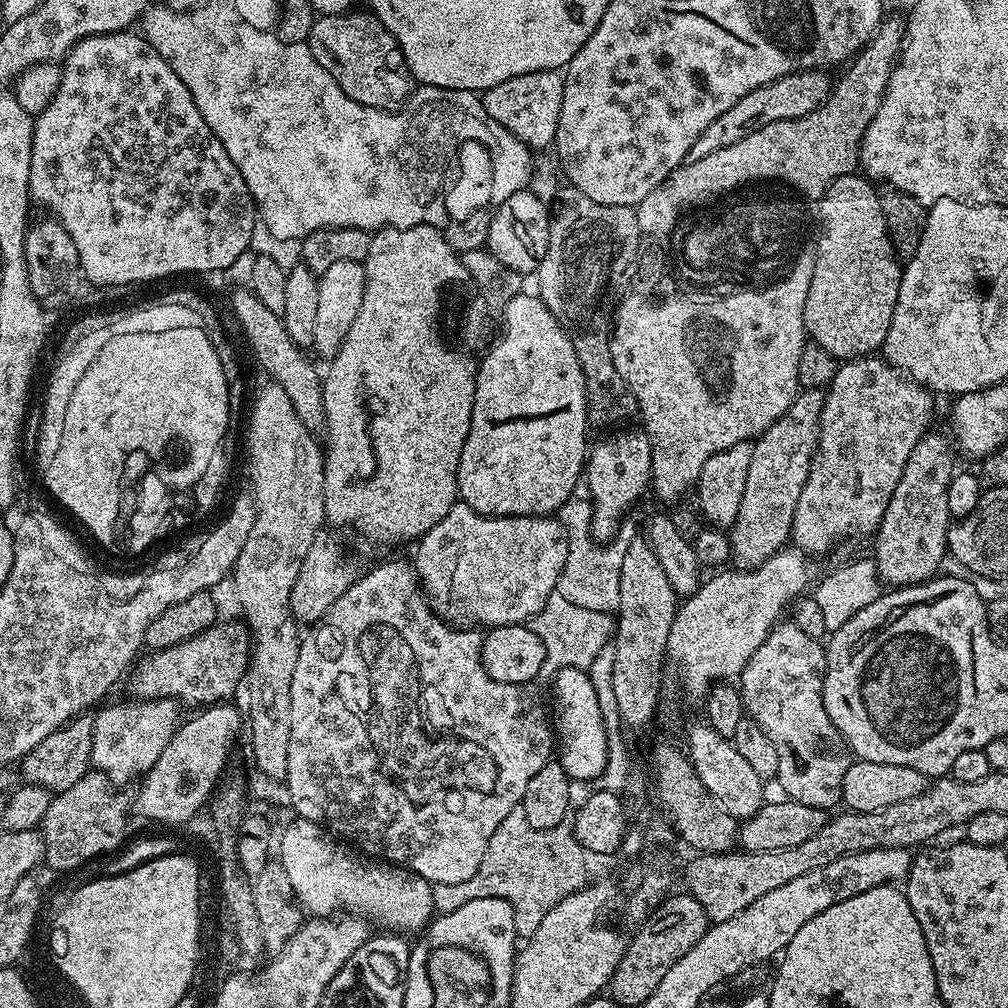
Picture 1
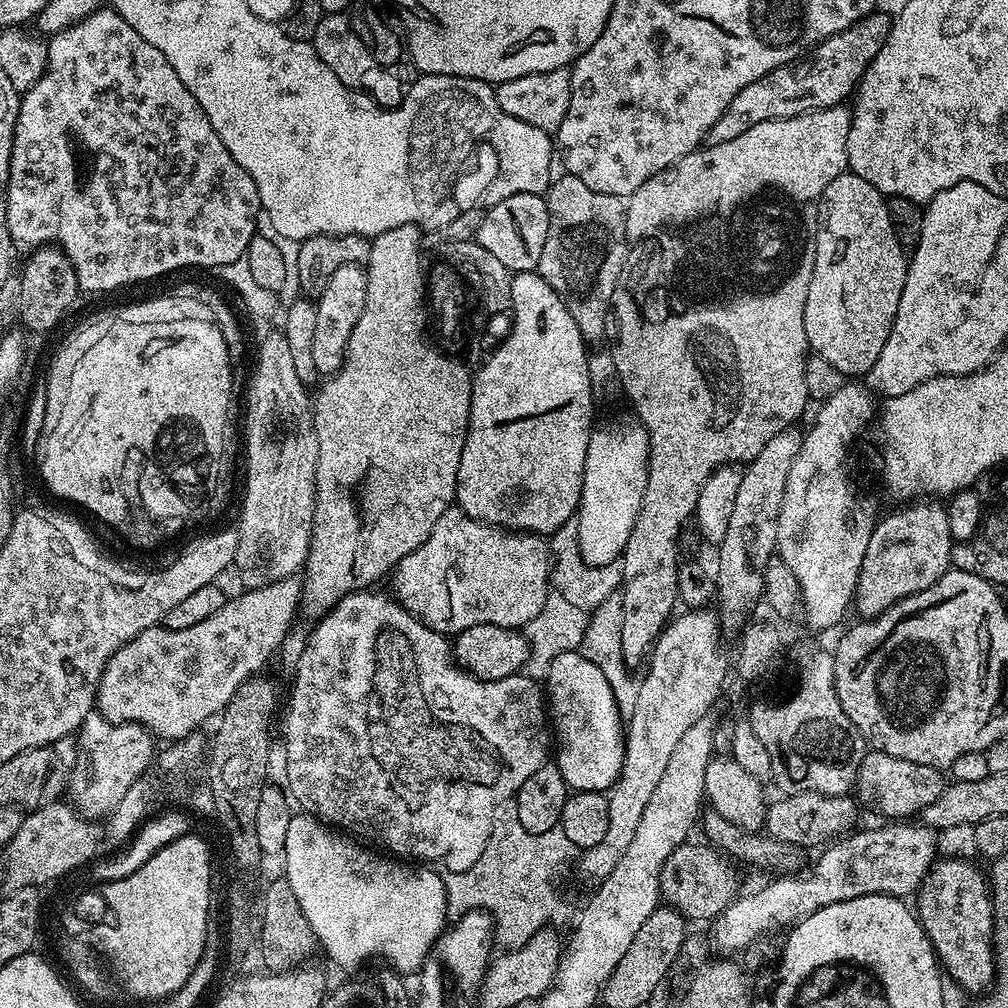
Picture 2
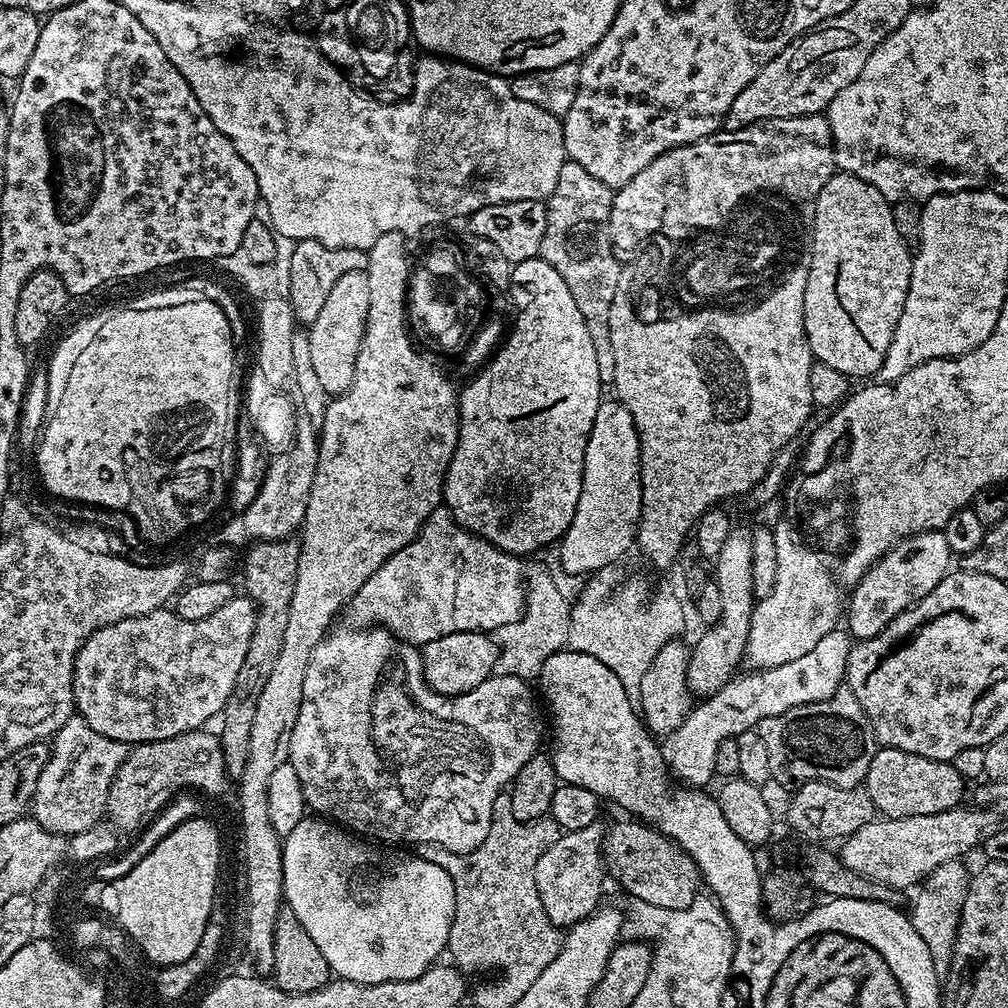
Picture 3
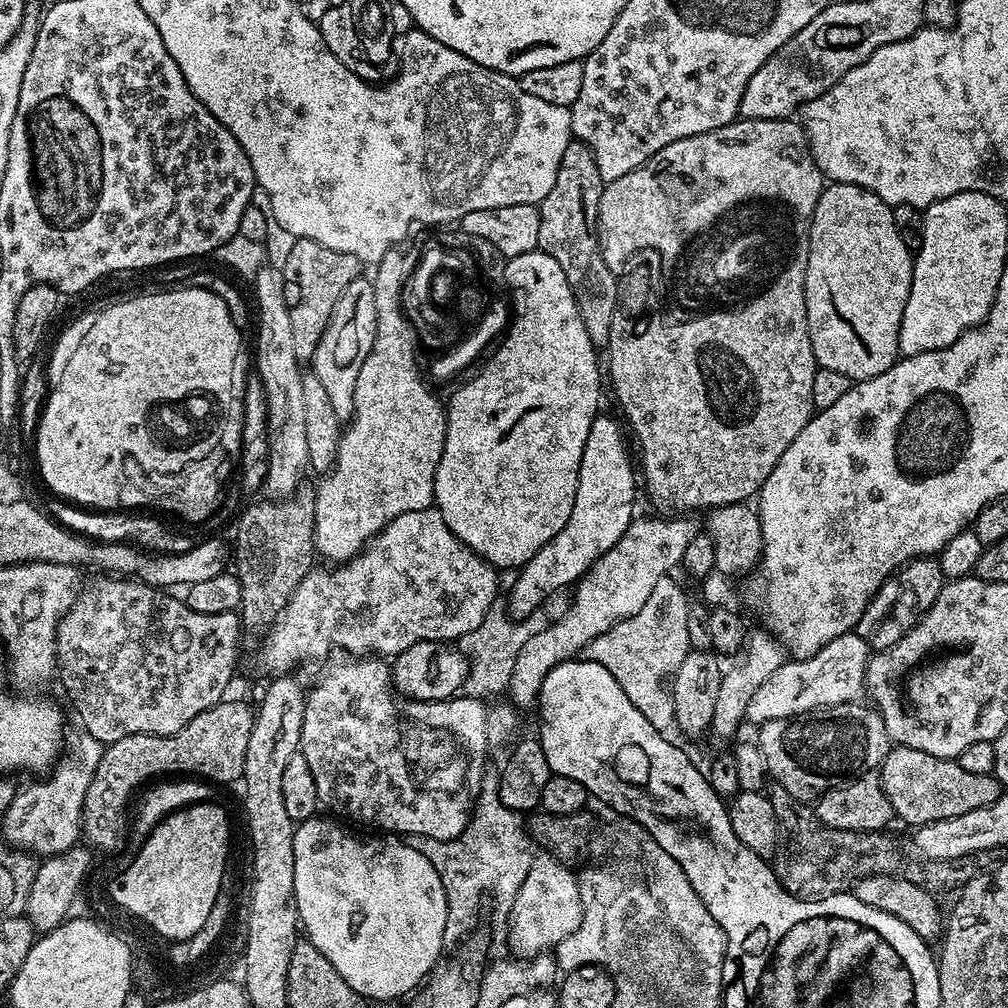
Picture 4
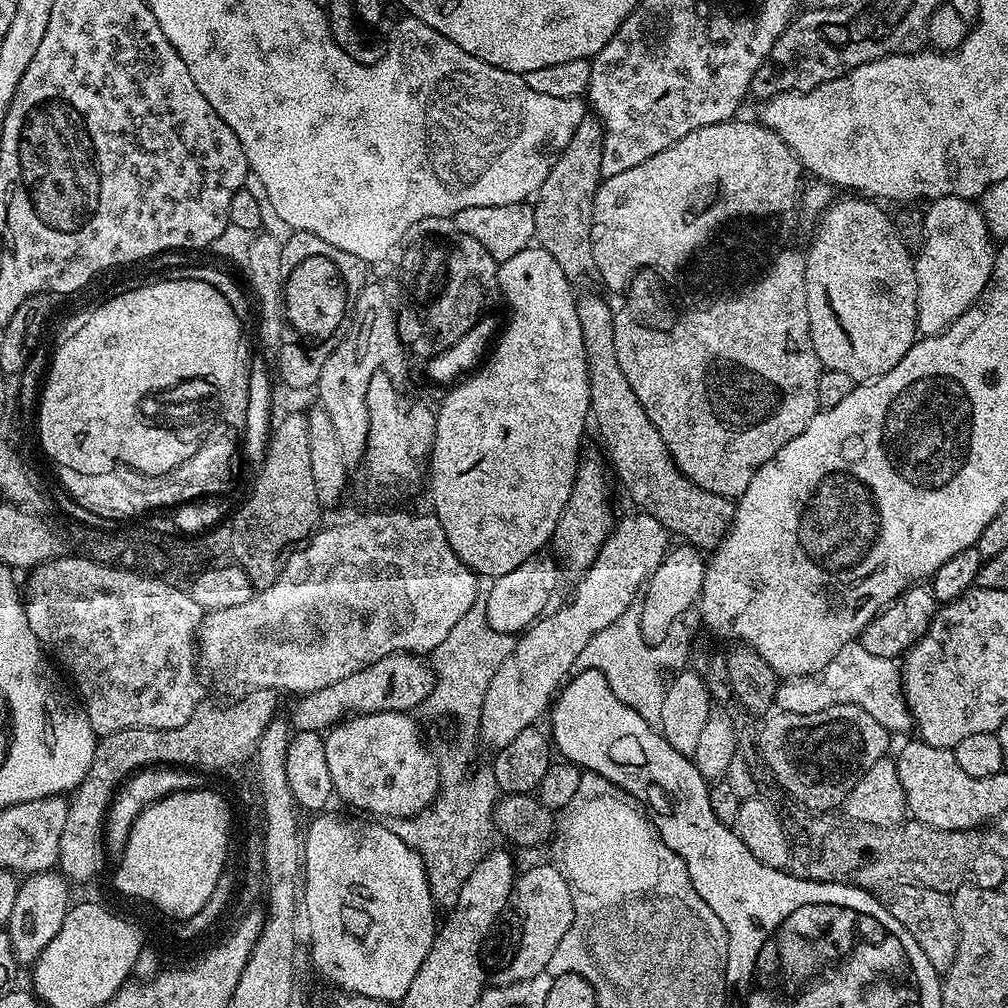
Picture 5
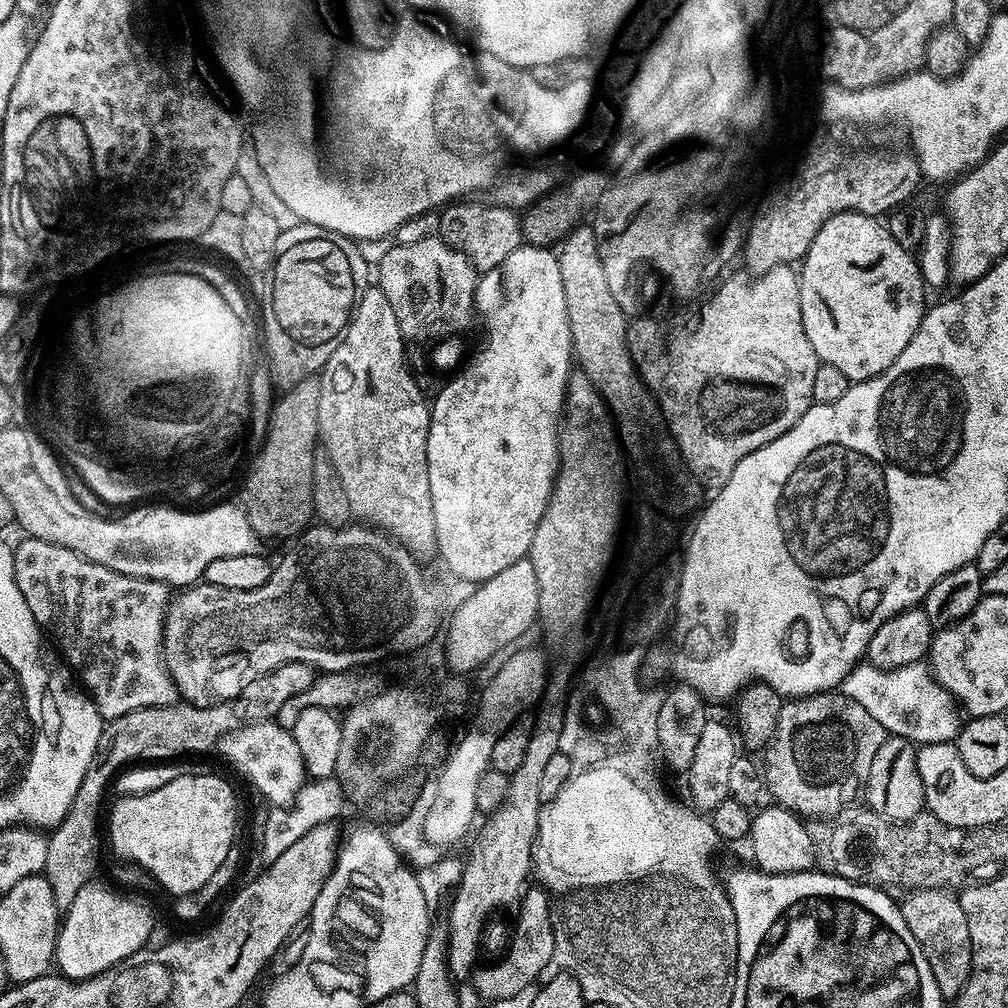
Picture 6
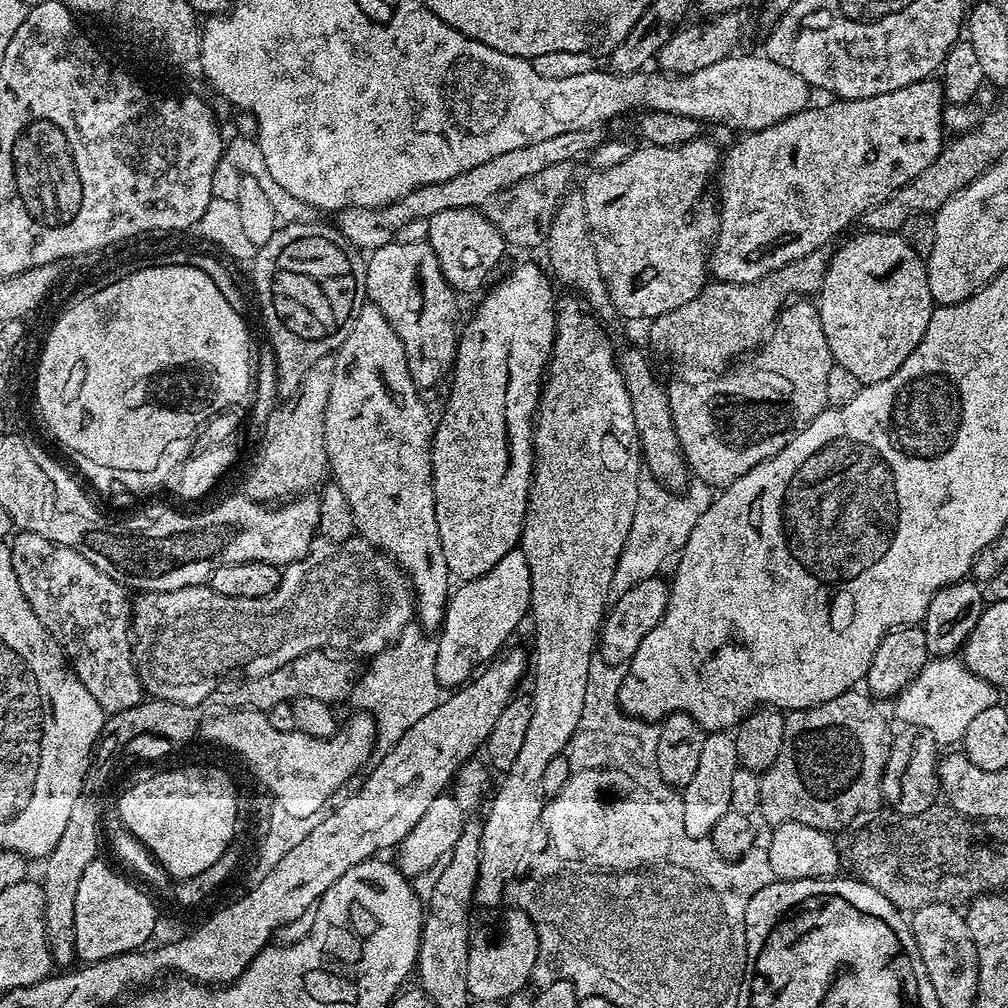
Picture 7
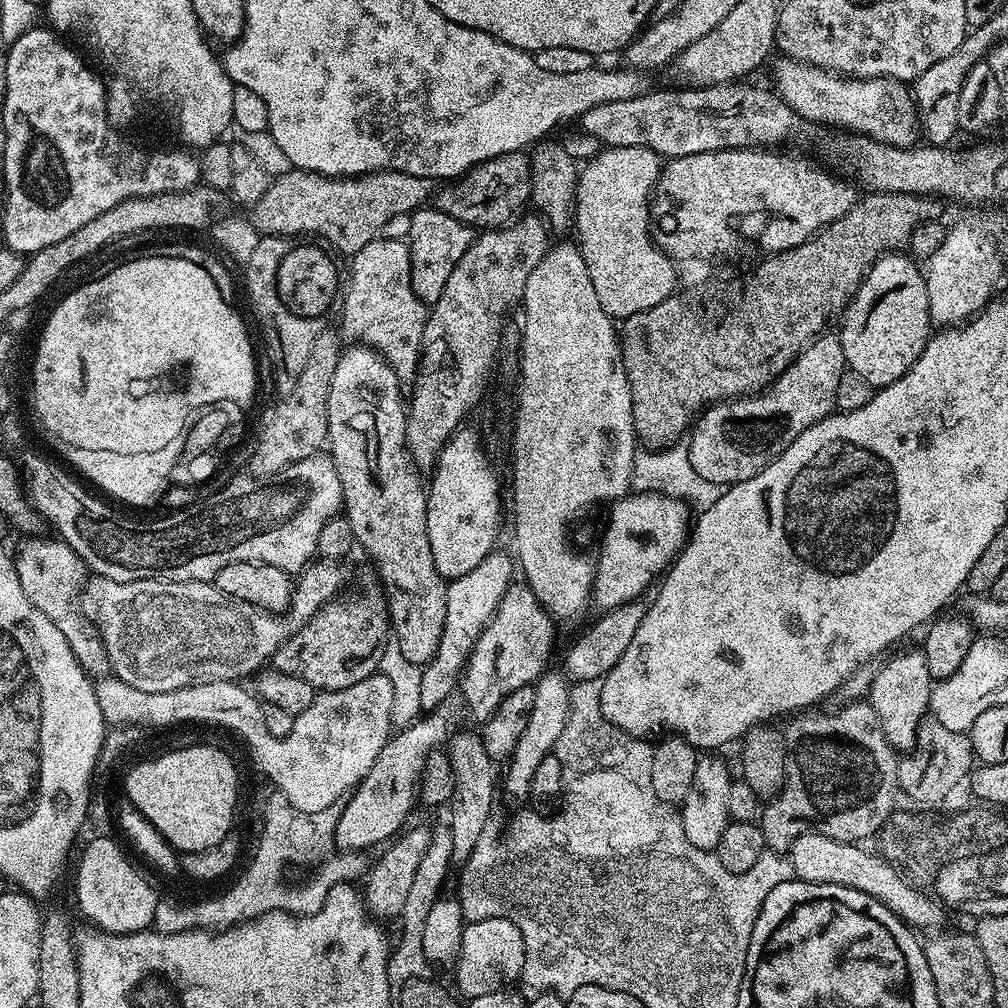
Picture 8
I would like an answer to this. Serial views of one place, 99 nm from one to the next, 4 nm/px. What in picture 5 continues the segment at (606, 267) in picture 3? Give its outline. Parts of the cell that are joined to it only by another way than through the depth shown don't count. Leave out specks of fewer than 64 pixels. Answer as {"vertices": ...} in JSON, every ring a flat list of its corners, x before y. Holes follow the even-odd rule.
{"vertices":[[585,114,582,122,570,134,566,150,558,154,546,182,542,182,540,191,534,197,535,243,562,266,566,278,579,281,579,276,588,276,596,272,594,254,591,250,592,211,594,194,601,182,602,150,604,149,604,128,595,115]]}

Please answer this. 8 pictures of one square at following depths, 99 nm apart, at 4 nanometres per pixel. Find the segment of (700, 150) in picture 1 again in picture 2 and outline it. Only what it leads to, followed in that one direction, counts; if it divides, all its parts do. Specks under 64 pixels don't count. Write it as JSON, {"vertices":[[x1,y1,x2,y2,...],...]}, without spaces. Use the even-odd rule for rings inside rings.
{"vertices":[[874,10,846,30,826,38,811,49,795,67,783,64,780,68,770,70,770,74,758,78,758,82,750,82,746,90,738,90,738,94,734,94,734,102,726,106,722,118,718,118,714,126,710,126,707,143,730,142,730,138,746,134,746,130,750,130,750,126,758,126,758,122,781,120,787,116,800,116,803,112,817,112,820,108,844,104,847,96,849,99,853,95,856,85,863,78,864,71,870,66,878,50,882,50,892,28,893,17,880,11]]}

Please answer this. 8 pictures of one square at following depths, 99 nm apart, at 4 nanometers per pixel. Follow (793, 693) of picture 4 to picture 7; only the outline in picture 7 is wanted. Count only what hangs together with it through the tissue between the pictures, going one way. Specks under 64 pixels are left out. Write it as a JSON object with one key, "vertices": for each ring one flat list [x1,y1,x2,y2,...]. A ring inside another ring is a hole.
{"vertices":[[932,658,928,665,904,687,903,692,895,697,896,716,901,725,925,728,937,745,952,744,963,741,966,726,982,710,997,707,997,689,990,682,973,674,963,659]]}

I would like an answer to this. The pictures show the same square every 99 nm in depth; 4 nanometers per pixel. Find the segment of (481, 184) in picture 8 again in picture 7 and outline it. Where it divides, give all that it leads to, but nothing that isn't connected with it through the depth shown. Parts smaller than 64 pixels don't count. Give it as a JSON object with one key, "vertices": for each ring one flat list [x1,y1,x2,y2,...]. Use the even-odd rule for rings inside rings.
{"vertices":[[571,163,546,166,546,170,496,192,494,198,490,198,488,203,483,205,484,215,504,235,505,241,511,247,513,244,516,248,536,248,539,244,541,247,545,243,552,214,569,191,572,167]]}

